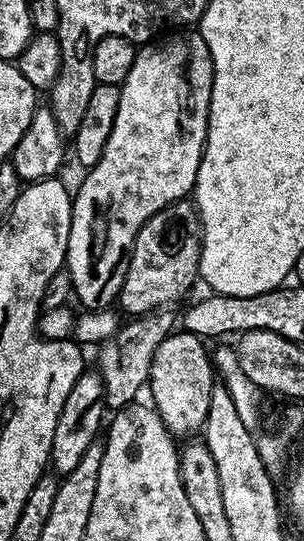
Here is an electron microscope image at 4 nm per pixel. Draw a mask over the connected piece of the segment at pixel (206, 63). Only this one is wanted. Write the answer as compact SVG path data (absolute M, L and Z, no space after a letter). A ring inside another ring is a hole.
M197 31L176 32L171 40L165 42L161 47L153 48L153 45L144 46L138 50L130 73L120 86L119 113L115 113L115 129L111 129L111 137L107 137L107 146L103 148L103 157L91 167L86 173L78 191L73 195L71 229L68 233L68 251L65 254L65 270L72 279L73 295L79 299L84 310L106 310L114 304L120 296L122 283L125 280L130 263L130 253L134 247L135 237L139 229L155 215L161 212L167 205L186 198L196 186L198 167L201 164L202 153L205 149L206 133L209 129L209 107L210 94L213 91L213 58L207 43Z

